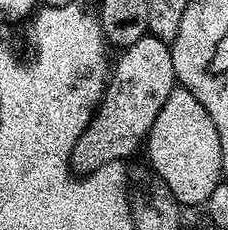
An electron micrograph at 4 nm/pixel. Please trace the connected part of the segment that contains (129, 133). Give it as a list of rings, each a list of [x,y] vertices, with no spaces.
[[[149,32],[144,38],[137,40],[137,44],[122,47],[120,54],[123,55],[116,62],[114,59],[103,99],[71,153],[72,167],[80,175],[90,174],[110,162],[128,160],[138,150],[140,153],[157,114],[161,112],[169,94],[177,87],[171,46],[154,34]]]

